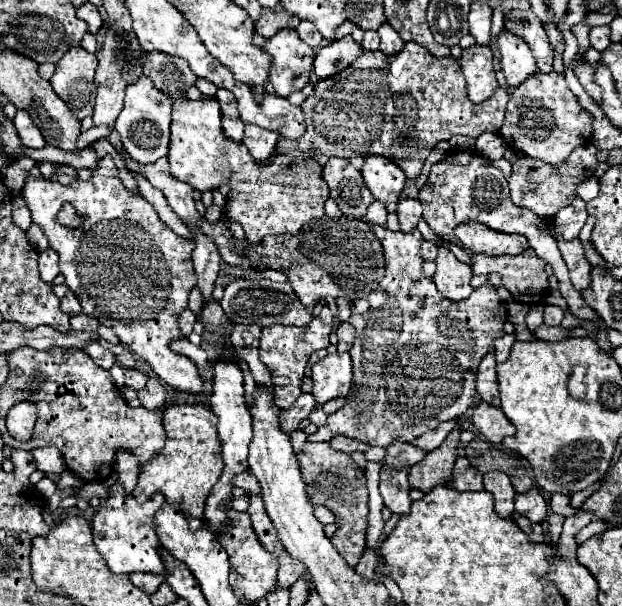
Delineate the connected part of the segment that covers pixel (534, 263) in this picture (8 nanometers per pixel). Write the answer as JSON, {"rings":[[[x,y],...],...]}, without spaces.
{"rings":[[[532,249],[522,255],[510,257],[490,257],[490,255],[472,255],[474,275],[498,273],[502,285],[514,295],[516,301],[538,305],[544,301],[548,291],[548,275],[544,271],[544,261],[532,253]]]}

